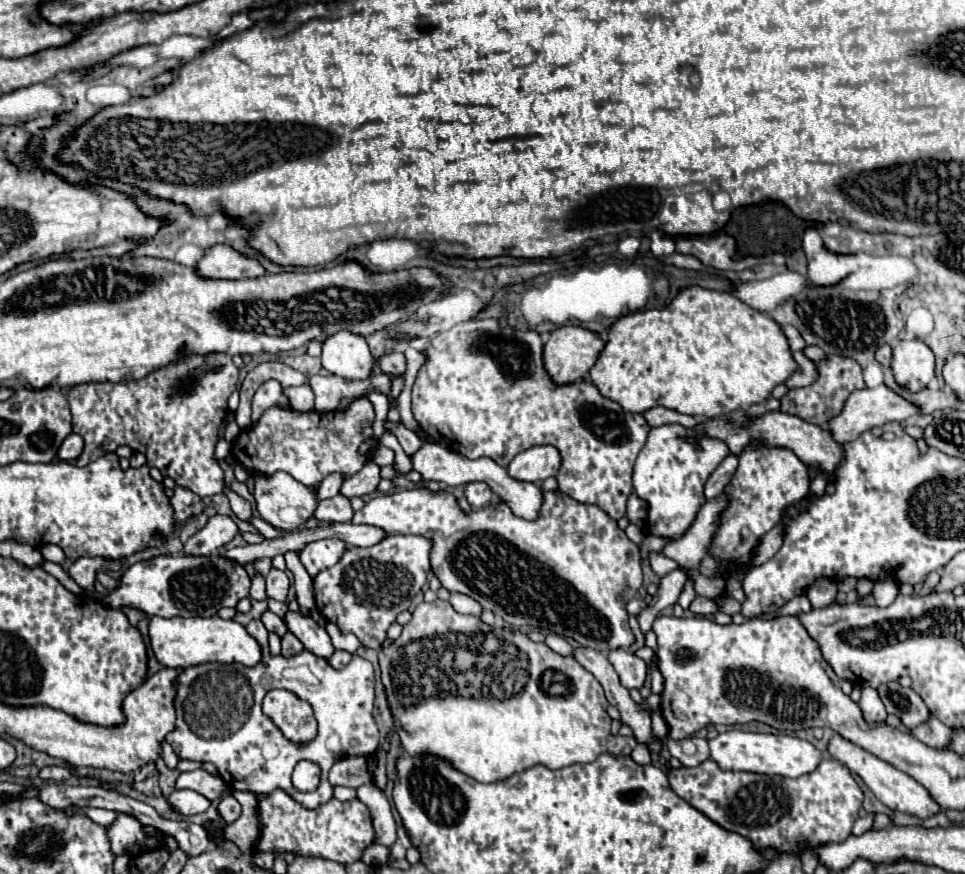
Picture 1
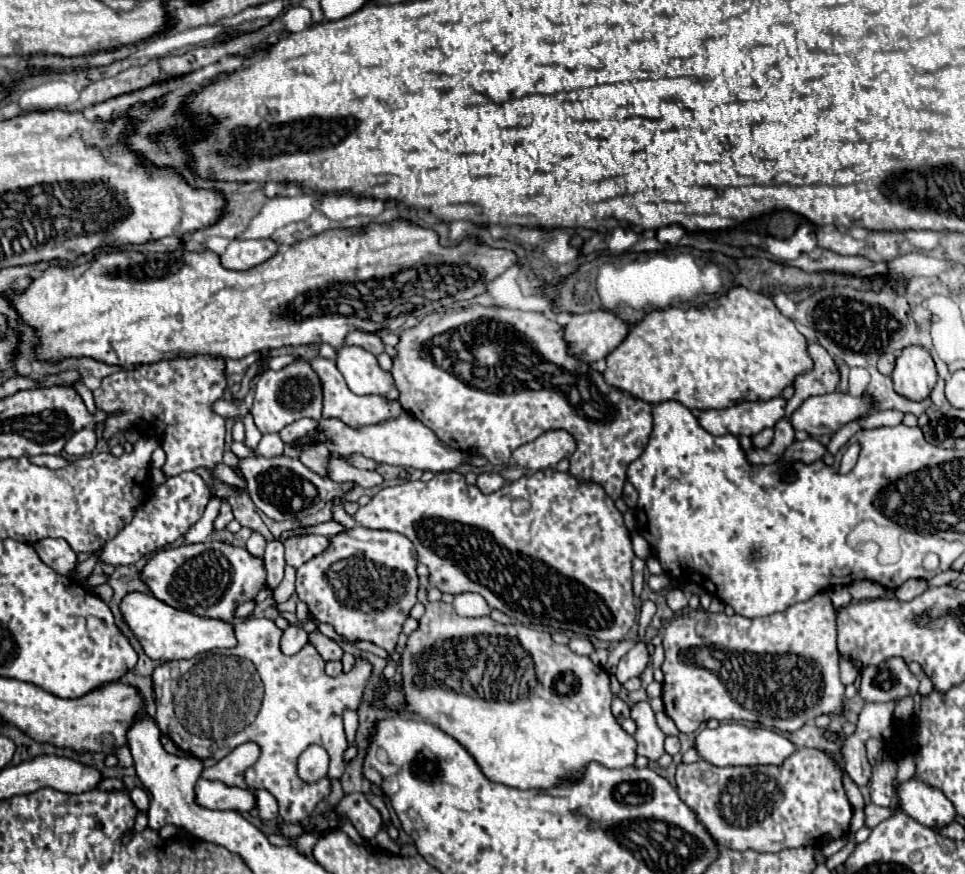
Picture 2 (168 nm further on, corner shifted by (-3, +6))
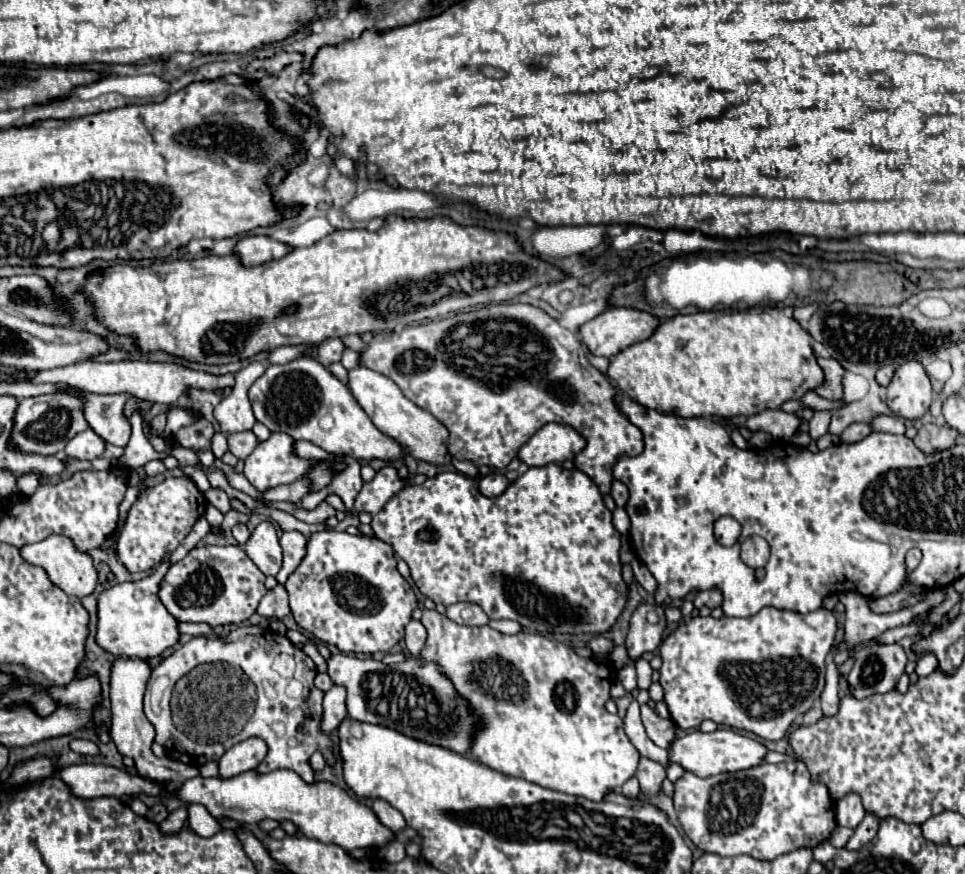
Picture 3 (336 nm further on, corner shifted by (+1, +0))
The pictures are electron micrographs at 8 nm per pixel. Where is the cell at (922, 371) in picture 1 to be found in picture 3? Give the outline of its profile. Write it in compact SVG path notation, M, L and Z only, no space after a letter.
M915 360L899 366L887 386L887 406L893 414L905 420L919 420L929 412L929 404L931 382L925 368Z

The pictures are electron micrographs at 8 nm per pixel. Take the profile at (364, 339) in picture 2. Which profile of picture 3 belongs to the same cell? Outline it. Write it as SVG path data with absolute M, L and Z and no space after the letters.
M327 338L325 342L321 342L321 346L317 346L317 360L323 366L331 366L341 360L343 350L345 350L345 344L339 338Z

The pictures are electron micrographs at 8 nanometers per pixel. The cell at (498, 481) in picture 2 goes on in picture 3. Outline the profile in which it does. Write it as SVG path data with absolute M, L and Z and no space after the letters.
M487 474L481 482L479 482L479 490L483 496L501 496L509 486L509 480L505 478L505 474Z

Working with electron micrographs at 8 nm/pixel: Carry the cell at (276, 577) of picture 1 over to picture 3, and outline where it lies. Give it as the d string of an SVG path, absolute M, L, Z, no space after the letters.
M261 522L251 532L251 538L245 542L243 550L265 576L277 576L281 570L281 546L271 522Z

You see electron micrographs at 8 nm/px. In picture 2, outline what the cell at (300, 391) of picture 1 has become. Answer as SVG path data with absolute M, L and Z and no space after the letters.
M301 418L301 420L293 422L291 426L285 426L279 432L279 436L281 436L283 442L295 442L295 440L303 438L307 432L315 430L315 428L317 428L317 420L313 420L313 418Z

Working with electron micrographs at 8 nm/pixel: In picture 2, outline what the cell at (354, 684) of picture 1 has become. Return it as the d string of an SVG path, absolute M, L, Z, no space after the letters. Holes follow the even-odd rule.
M245 618L237 622L235 628L239 640L235 648L213 650L191 660L173 660L155 668L153 686L157 692L157 726L165 736L169 734L179 750L199 760L221 760L239 744L255 742L261 748L261 756L245 772L247 786L269 790L275 796L279 816L285 822L305 820L315 806L331 794L331 782L339 780L345 772L343 752L347 740L343 712L361 706L373 664L365 658L355 658L349 672L333 678L325 674L325 660L311 644L295 656L285 656L279 650L281 630L273 620ZM169 688L173 688L171 698ZM251 694L261 694L261 700L251 702ZM169 702L173 708L169 708ZM311 744L325 748L331 764L327 776L309 786L297 776L295 766L297 756Z

